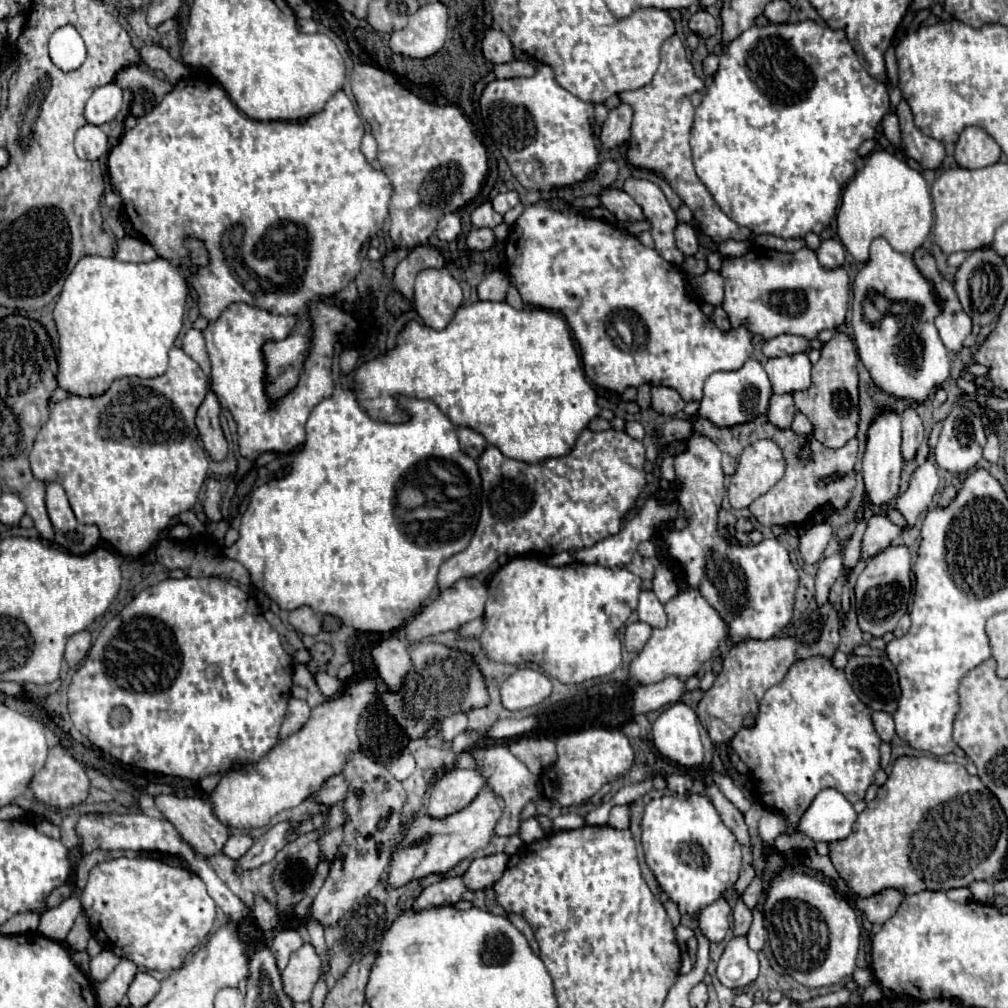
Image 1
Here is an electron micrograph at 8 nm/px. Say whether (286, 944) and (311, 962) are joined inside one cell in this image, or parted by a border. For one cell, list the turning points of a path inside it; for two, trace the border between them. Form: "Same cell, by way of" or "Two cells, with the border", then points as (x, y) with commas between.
Two cells, with the border (280, 972), (284, 972), (285, 967), (288, 965), (290, 956), (297, 949), (300, 949), (303, 946), (303, 943), (306, 939)

